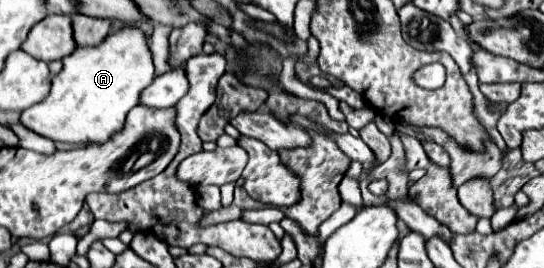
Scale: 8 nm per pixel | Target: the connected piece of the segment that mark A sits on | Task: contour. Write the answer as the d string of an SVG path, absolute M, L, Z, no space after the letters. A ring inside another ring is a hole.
M125 26L119 32L109 34L101 44L93 48L91 46L77 48L73 54L63 58L63 70L57 76L53 76L49 96L37 102L37 106L25 110L21 114L21 120L29 130L55 142L69 142L79 146L93 142L107 142L113 134L123 130L127 112L139 104L141 92L153 82L153 78L155 78L155 68L145 32L137 26Z

